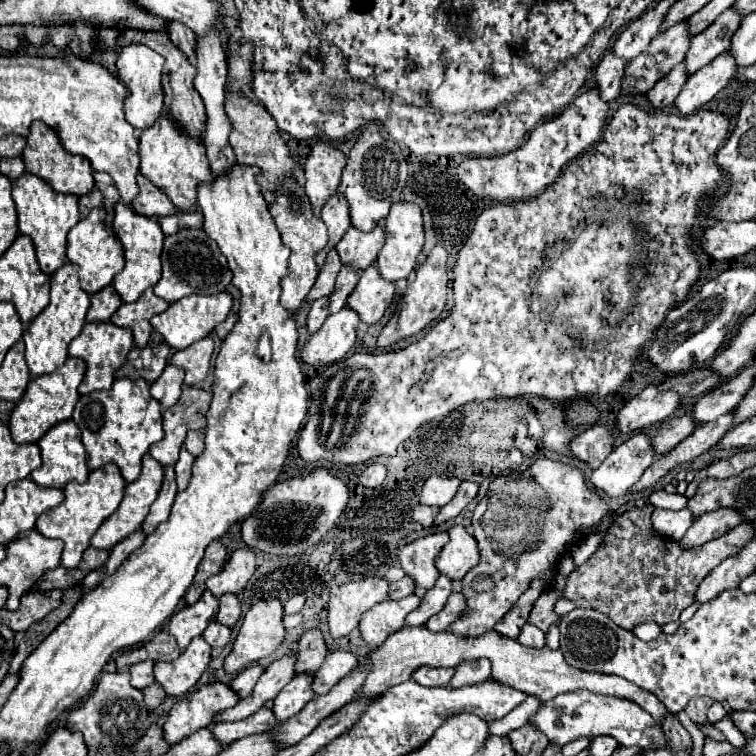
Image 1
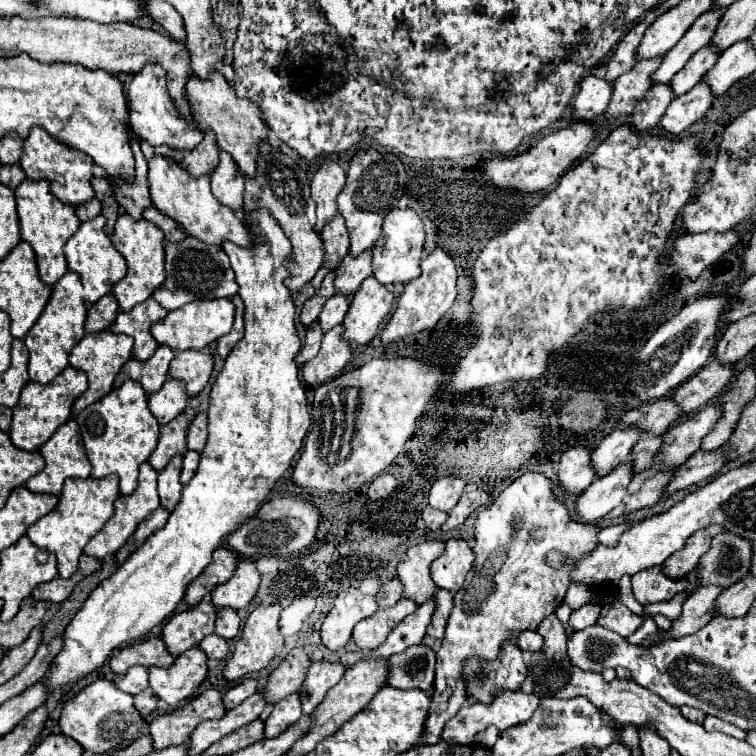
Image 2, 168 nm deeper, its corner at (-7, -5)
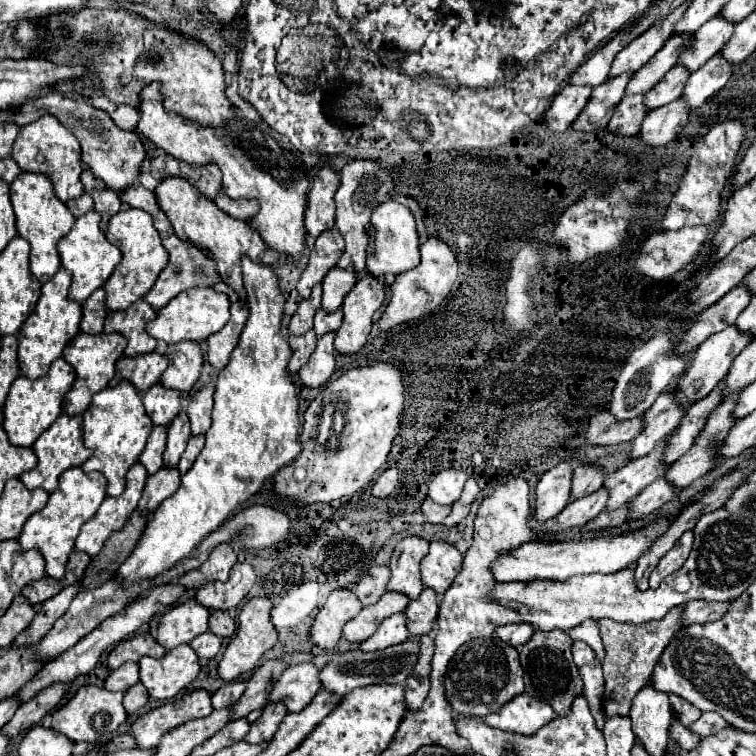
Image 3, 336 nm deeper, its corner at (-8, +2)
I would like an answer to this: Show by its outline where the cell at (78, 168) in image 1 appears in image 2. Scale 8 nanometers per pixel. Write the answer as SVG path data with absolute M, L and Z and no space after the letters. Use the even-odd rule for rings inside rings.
M33 128L33 132L23 140L23 154L21 154L19 166L25 170L27 178L49 180L51 192L63 204L77 206L93 198L93 188L89 184L89 178L93 178L93 160L77 148L71 148L59 140L53 140L53 136L49 136L49 132L45 132L43 128Z

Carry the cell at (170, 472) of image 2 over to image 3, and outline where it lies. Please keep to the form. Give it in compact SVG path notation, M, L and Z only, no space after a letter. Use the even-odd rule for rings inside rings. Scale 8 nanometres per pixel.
M180 411L178 417L168 427L168 445L164 451L166 467L178 467L178 461L186 449L188 439L190 439L190 423L186 417L186 411Z

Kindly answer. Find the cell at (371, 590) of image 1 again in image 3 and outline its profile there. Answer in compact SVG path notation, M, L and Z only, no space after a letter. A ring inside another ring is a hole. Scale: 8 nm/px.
M336 589L320 609L310 629L312 641L322 649L334 649L342 639L342 627L362 611L362 603L350 589Z

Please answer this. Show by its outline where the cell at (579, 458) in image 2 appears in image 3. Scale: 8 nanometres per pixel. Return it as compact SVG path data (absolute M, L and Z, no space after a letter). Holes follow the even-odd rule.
M560 461L540 477L540 483L536 487L536 503L534 503L536 519L540 521L552 519L566 507L566 503L570 501L572 473L574 473L572 463Z

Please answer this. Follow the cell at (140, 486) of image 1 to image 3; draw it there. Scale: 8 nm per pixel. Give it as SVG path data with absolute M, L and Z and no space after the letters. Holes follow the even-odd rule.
M142 463L134 465L128 475L126 475L126 491L120 497L106 497L104 503L100 505L98 513L82 527L78 539L76 539L76 549L88 553L90 557L94 557L102 545L106 543L106 539L114 533L120 531L130 515L134 513L142 491L146 487L146 479L148 479L148 471Z

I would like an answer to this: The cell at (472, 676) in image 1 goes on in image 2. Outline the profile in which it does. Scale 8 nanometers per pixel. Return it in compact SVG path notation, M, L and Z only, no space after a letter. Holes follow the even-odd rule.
M533 472L519 476L491 506L479 512L475 520L475 562L461 590L453 596L453 610L437 650L431 706L421 744L441 742L445 722L467 702L465 684L461 684L461 662L467 656L477 654L495 660L505 640L517 638L523 630L537 630L539 622L557 610L569 580L565 580L565 572L553 572L541 556L551 550L565 552L569 560L585 556L595 548L597 534L597 526L573 522L565 504L557 500L553 484L543 474Z

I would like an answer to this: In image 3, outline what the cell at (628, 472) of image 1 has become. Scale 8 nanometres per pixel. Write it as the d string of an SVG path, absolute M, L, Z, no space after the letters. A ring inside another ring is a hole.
M600 487L598 491L580 497L578 501L570 501L560 515L556 517L562 525L566 525L566 529L570 527L582 527L586 525L592 517L596 517L600 511L606 509L606 501L608 501L608 489Z

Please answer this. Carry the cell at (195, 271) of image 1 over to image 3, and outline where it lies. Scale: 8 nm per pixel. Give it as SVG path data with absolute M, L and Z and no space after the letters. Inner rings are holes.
M168 235L162 243L164 243L166 251L170 253L170 261L168 261L168 265L162 269L162 273L160 273L160 277L156 279L154 287L152 287L152 289L146 293L146 297L144 297L154 309L166 307L168 301L172 301L172 299L174 299L178 293L182 293L182 291L188 291L188 289L192 289L192 287L212 287L212 285L216 285L216 283L222 281L222 277L220 277L218 271L216 271L216 261L214 261L206 251L202 251L200 247L196 247L196 245L192 245L192 243L186 243L186 241L178 239L176 235Z

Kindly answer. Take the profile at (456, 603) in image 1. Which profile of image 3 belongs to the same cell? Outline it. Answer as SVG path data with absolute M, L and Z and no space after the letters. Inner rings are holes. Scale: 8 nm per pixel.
M424 589L418 599L410 601L406 607L408 629L412 635L428 635L434 627L438 615L438 595L432 589Z

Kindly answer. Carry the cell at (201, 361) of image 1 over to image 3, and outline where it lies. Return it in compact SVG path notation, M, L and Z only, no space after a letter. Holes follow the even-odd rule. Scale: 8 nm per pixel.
M182 341L168 345L166 357L170 359L168 369L164 371L160 383L168 389L178 389L178 391L190 391L194 383L200 377L202 371L202 349L194 341Z

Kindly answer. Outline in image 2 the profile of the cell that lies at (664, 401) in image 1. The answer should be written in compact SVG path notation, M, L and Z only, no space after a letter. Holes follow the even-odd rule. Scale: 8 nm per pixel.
M625 428L623 432L611 432L607 438L603 438L601 444L591 452L591 468L595 470L595 476L607 476L613 472L613 468L625 464L629 460L631 446L639 440L639 436L641 432Z

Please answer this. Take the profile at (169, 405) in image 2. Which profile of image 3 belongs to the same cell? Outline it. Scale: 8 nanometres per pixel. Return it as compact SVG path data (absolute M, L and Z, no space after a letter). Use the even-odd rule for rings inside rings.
M156 383L152 385L144 397L144 407L146 407L146 413L150 415L150 419L156 423L156 425L168 425L180 411L182 407L182 397L176 389L166 389L164 385Z

